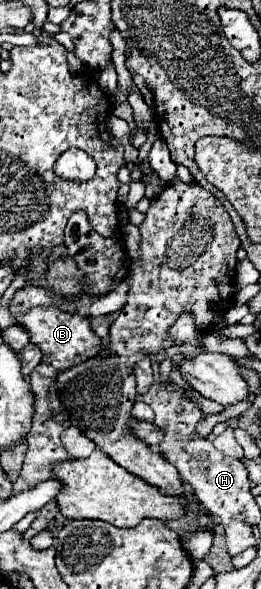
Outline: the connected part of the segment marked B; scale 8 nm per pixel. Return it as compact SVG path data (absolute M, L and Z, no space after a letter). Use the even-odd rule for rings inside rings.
M33 308L27 314L19 314L17 322L29 330L31 342L41 348L41 352L45 354L43 360L53 364L57 372L87 362L89 358L97 356L101 350L101 338L91 330L91 322L87 316L69 314L59 308Z

